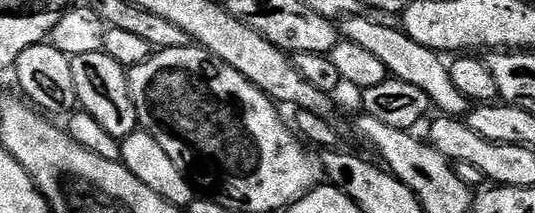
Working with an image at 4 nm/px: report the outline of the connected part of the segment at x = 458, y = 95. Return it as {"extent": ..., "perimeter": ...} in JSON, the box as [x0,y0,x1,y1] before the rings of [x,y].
{"extent":[341,16,469,116],"perimeter":[[[347,16],[341,22],[341,34],[353,44],[361,44],[365,52],[373,52],[381,64],[385,64],[388,75],[399,78],[402,82],[413,84],[427,94],[432,107],[443,116],[463,116],[469,109],[469,100],[453,84],[453,76],[448,63],[442,62],[440,55],[434,50],[417,44],[417,40],[409,40],[402,29],[395,26],[382,26],[367,16]]]}

